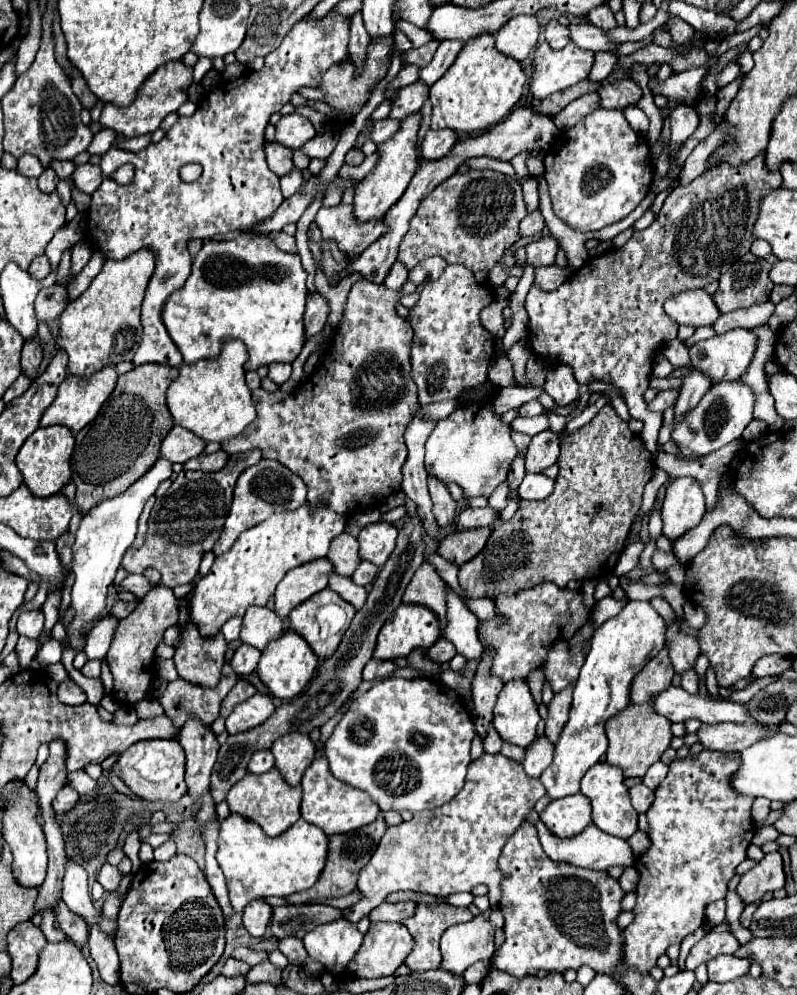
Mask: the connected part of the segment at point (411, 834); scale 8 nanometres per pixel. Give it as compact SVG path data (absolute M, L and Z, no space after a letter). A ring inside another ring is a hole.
M484 754L480 760L474 760L468 766L464 788L446 806L418 812L410 822L402 822L400 826L388 826L378 850L360 870L358 890L362 898L350 906L348 912L344 910L346 920L358 924L380 906L386 896L400 890L448 896L470 892L474 886L484 884L488 886L490 908L498 908L498 898L502 896L502 872L498 868L500 850L542 794L546 794L542 782L530 778L522 764L502 754Z

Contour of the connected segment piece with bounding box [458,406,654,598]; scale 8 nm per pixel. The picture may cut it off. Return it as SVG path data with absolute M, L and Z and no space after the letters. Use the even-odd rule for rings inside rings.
M604 406L590 424L560 442L558 466L560 474L554 492L546 500L524 500L510 522L498 518L492 526L492 536L488 538L486 548L460 566L460 586L468 596L490 598L500 592L514 594L520 588L530 588L542 582L554 582L560 588L566 588L570 580L596 580L614 570L630 534L632 520L642 504L644 486L654 474L652 454L642 446L642 440L632 434L628 424L618 418L616 410Z

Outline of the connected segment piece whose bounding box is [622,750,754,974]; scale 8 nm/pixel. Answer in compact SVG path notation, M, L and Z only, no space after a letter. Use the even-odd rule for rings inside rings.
M702 750L696 756L686 756L682 760L676 758L668 766L666 778L656 788L656 800L646 814L652 846L636 860L636 868L640 872L640 882L636 886L638 902L634 908L636 920L622 932L626 964L636 966L642 974L648 974L650 968L656 966L658 956L662 956L670 944L682 942L684 936L702 926L706 904L726 896L726 886L734 876L736 866L746 860L746 848L750 846L754 836L754 824L751 820L754 798L746 798L730 790L730 774L734 774L734 770L738 770L736 752Z

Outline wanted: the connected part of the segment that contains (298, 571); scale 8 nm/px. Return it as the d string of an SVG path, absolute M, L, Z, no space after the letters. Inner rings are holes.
M318 558L292 568L278 584L274 594L274 610L280 618L288 618L290 610L328 586L328 578L334 566L328 558Z

